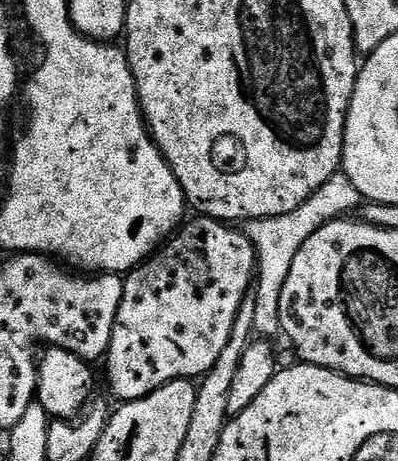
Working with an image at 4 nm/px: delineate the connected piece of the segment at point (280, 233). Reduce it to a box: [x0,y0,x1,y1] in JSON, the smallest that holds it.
[245,174,361,338]

